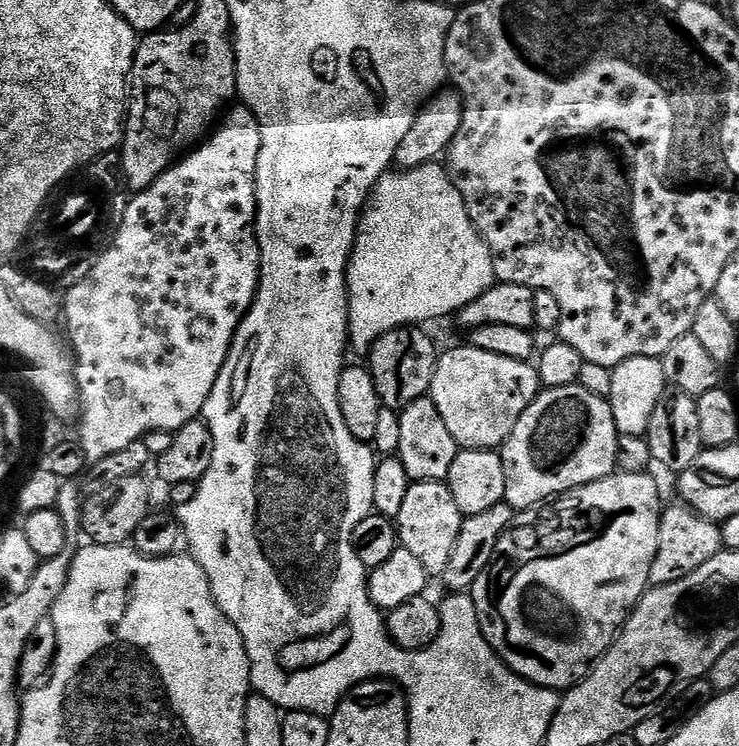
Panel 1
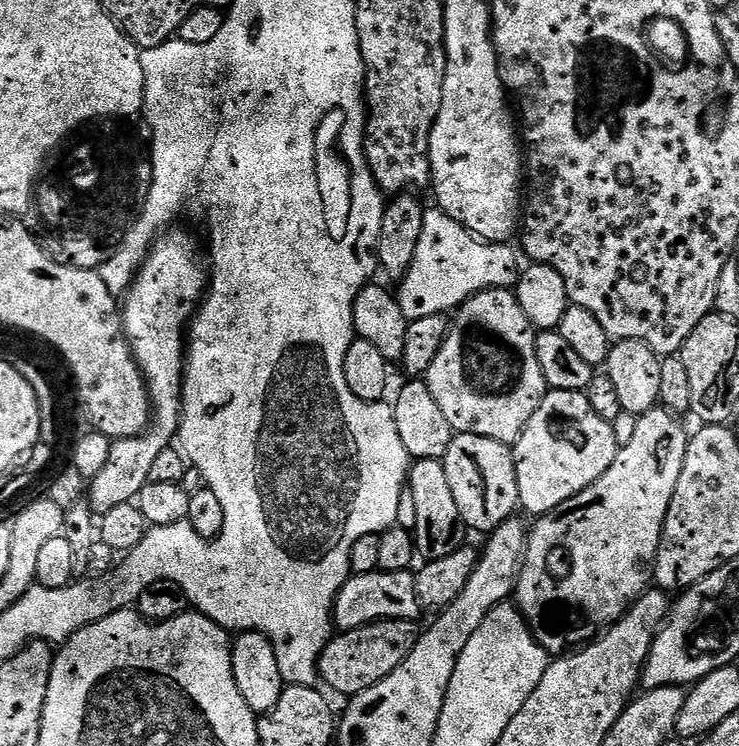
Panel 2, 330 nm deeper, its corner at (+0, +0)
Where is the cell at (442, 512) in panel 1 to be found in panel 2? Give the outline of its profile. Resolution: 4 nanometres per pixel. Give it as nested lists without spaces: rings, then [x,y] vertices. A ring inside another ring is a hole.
[[[418,460],[411,465],[407,487],[414,494],[414,506],[418,513],[418,522],[414,529],[415,551],[425,561],[446,558],[454,550],[465,547],[466,529],[454,503],[454,494],[450,491],[450,482],[446,479],[446,470],[438,460]]]

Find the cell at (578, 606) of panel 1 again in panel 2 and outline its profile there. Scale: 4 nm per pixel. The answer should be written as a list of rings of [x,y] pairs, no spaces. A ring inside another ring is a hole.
[[[663,406],[654,407],[646,415],[639,417],[634,426],[634,438],[631,442],[619,445],[616,460],[610,466],[610,470],[606,470],[606,474],[602,474],[602,478],[598,478],[598,482],[586,486],[586,490],[582,490],[574,498],[562,502],[562,506],[558,506],[554,511],[539,517],[531,525],[528,533],[528,547],[524,549],[524,562],[520,566],[520,577],[516,580],[514,603],[523,613],[524,620],[529,624],[536,640],[543,645],[549,654],[567,654],[583,648],[585,644],[597,639],[601,630],[615,624],[639,600],[643,592],[649,591],[650,585],[653,583],[652,570],[656,567],[656,555],[660,545],[660,535],[664,529],[664,519],[670,510],[670,502],[674,498],[678,478],[682,478],[682,466],[686,462],[686,454],[688,453],[690,432],[689,429],[686,430],[680,425],[680,420],[679,415],[669,412]]]

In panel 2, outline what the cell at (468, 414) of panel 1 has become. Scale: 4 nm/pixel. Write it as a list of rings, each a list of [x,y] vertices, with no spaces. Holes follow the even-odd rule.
[[[491,288],[474,294],[455,309],[446,342],[442,342],[442,350],[438,350],[438,358],[434,358],[426,374],[430,394],[434,394],[434,402],[446,414],[453,433],[478,434],[482,438],[494,438],[494,442],[515,445],[526,422],[530,422],[534,410],[538,410],[542,398],[550,391],[542,366],[538,366],[536,333],[530,318],[522,314],[515,291],[507,288]]]

